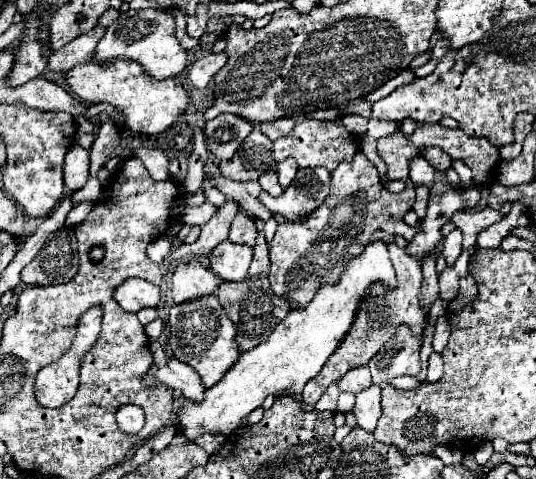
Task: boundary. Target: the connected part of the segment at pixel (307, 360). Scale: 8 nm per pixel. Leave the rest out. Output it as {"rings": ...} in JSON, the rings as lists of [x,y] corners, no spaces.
{"rings":[[[382,241],[370,243],[362,251],[362,255],[358,255],[346,267],[336,285],[322,285],[304,311],[290,311],[288,317],[274,329],[274,333],[264,343],[244,353],[236,361],[236,365],[232,365],[232,369],[224,373],[220,383],[204,391],[202,401],[184,403],[176,413],[178,435],[182,435],[186,441],[196,441],[206,433],[230,435],[242,425],[242,419],[252,409],[260,407],[268,395],[276,395],[280,391],[292,391],[303,404],[302,389],[306,381],[318,375],[324,361],[332,355],[336,345],[348,333],[358,303],[364,297],[366,287],[374,281],[382,281],[390,287],[396,285],[394,267],[390,263],[386,243]]]}

